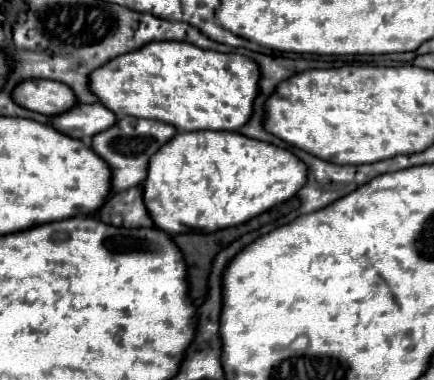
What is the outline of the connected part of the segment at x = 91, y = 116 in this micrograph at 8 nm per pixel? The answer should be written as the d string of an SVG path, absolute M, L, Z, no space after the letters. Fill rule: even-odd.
M93 103L93 105L75 105L67 113L57 115L53 119L53 127L69 137L89 141L97 133L113 127L113 121L117 121L113 111L109 111L101 103Z

